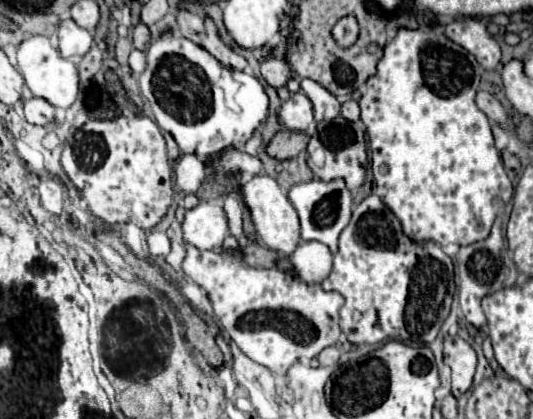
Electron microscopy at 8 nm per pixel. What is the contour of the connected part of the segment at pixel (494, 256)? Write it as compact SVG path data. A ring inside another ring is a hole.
M501 219L495 221L491 235L483 241L471 243L467 247L459 249L457 255L457 267L459 267L459 275L461 275L461 287L459 287L459 303L463 309L465 319L475 325L477 329L481 329L485 325L485 313L481 311L481 299L487 293L499 291L503 287L511 287L517 281L517 267L513 263L513 259L507 253L505 241L503 241L503 233L501 233Z

